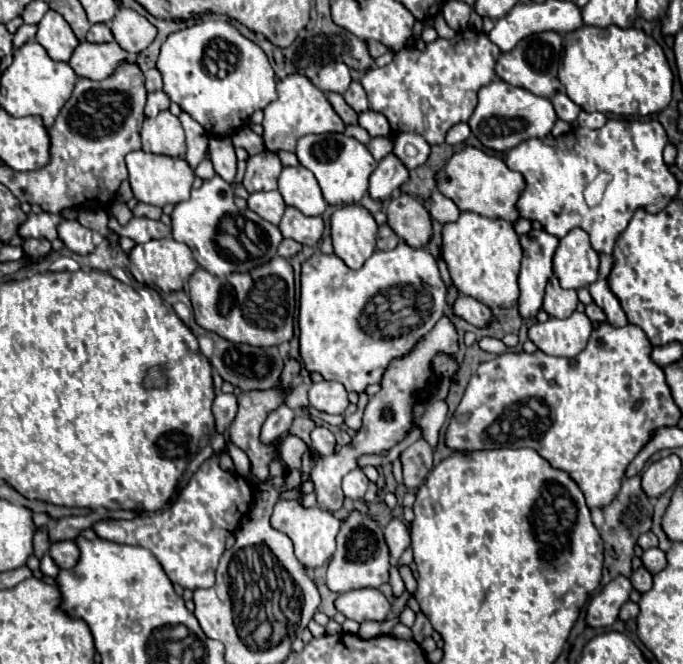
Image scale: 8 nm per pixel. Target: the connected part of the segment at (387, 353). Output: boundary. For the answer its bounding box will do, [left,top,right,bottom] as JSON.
[298,241,448,431]

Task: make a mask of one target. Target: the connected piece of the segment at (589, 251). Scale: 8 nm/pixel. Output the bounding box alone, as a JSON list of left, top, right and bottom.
[554,229,598,289]

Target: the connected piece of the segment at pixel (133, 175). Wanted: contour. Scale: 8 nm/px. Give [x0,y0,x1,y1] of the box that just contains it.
[126,151,194,207]

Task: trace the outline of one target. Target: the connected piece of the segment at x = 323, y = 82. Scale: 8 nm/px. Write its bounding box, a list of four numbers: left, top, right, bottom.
[318,63,352,93]

